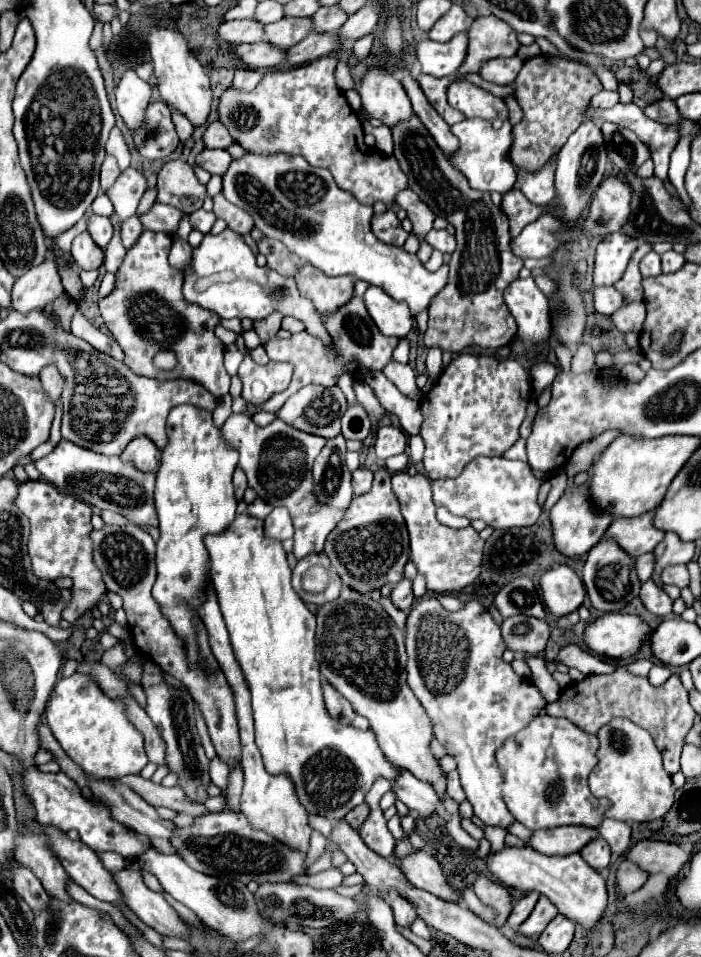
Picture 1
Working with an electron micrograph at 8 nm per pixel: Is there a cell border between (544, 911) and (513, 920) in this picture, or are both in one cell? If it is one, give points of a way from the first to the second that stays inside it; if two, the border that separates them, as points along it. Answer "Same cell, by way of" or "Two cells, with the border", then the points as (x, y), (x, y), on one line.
Two cells, with the border (517, 930), (528, 919), (529, 914), (532, 913), (541, 896)

